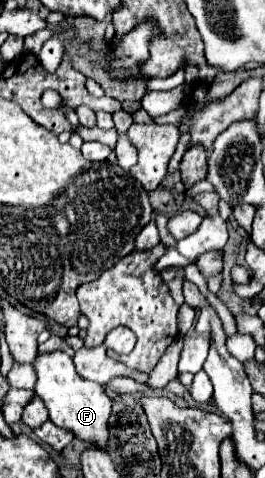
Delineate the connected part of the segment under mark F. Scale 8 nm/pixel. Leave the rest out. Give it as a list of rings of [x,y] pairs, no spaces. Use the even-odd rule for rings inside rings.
[[[51,352],[41,354],[33,362],[37,372],[37,384],[35,394],[41,396],[49,410],[49,420],[71,432],[75,438],[99,448],[107,450],[109,444],[109,414],[111,414],[111,398],[107,396],[105,388],[101,384],[93,384],[89,380],[83,380],[73,366],[71,356],[65,352]]]

